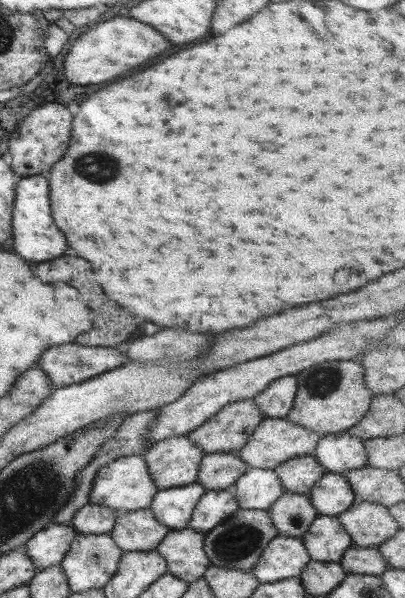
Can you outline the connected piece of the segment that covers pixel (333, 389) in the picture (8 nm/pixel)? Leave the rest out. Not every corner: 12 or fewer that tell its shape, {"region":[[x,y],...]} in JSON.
{"region":[[359,360],[295,374],[286,421],[318,435],[362,419],[372,394]]}

